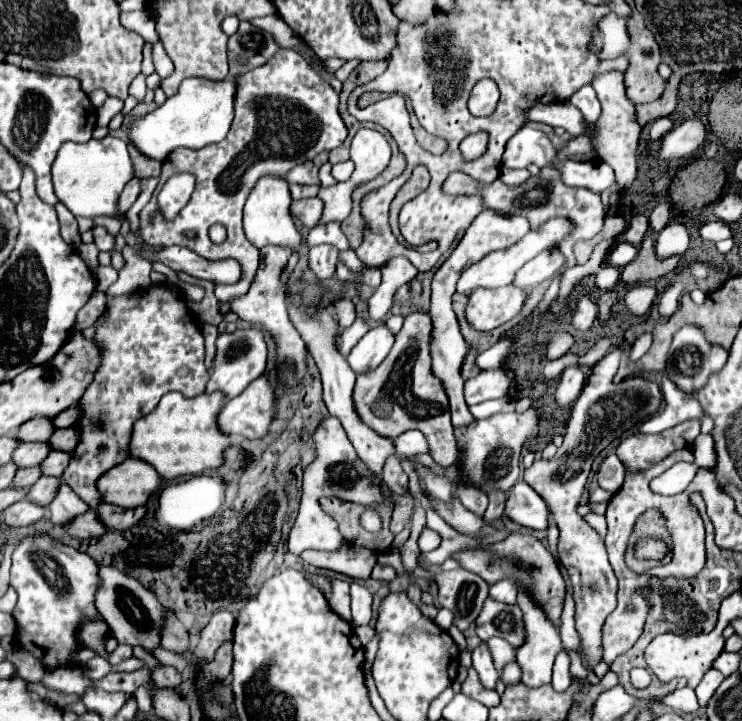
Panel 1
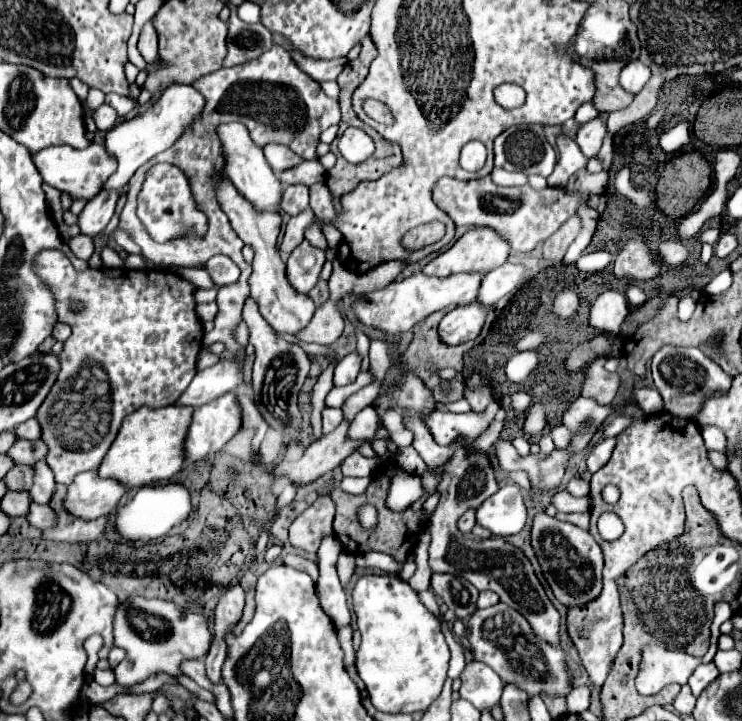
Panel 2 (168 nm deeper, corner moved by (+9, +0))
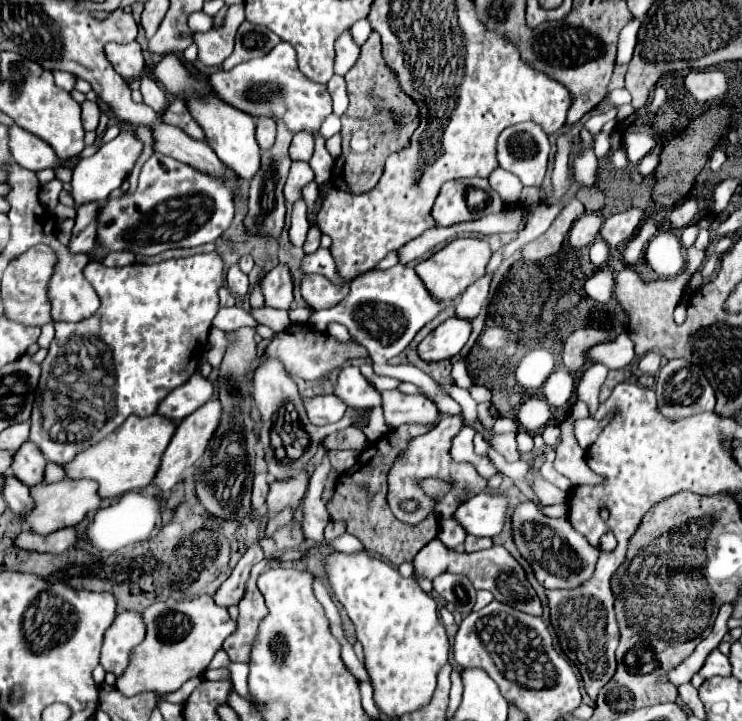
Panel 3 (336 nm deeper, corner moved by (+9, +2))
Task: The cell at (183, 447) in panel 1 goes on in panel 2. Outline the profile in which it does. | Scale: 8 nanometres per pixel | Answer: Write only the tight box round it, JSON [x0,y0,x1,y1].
[99,406,193,488]

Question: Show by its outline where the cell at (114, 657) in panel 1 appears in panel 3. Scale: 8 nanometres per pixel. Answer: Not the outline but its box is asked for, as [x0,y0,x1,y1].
[101,612,145,676]

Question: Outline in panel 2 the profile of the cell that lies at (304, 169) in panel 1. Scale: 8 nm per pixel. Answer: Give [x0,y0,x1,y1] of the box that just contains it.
[263,144,303,174]

